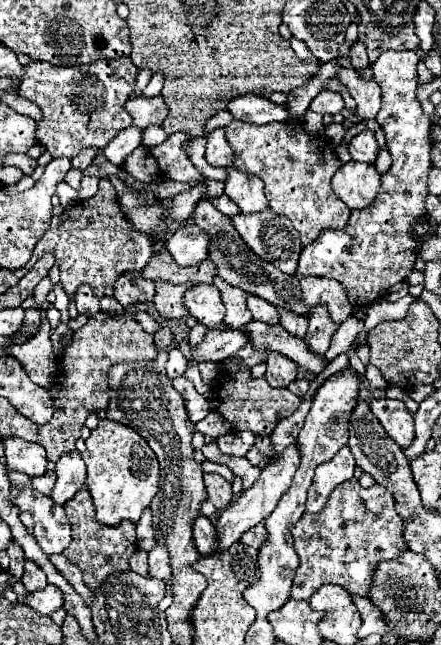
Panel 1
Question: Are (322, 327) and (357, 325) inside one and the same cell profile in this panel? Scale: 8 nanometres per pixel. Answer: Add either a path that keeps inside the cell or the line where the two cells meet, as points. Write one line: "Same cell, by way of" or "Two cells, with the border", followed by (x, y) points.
Two cells, with the border (324, 355), (328, 352), (333, 334), (335, 334), (335, 332), (339, 329), (339, 325)

